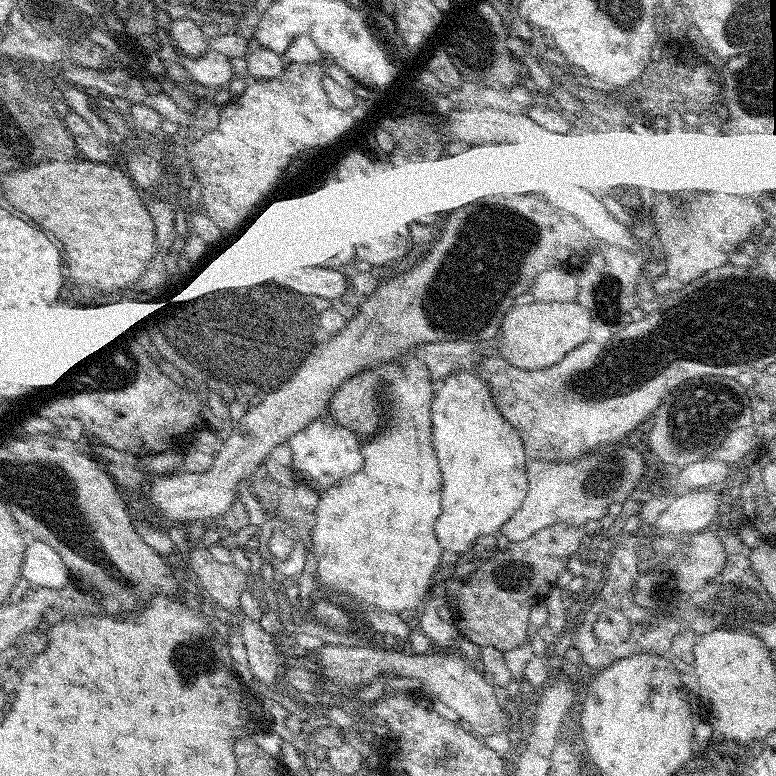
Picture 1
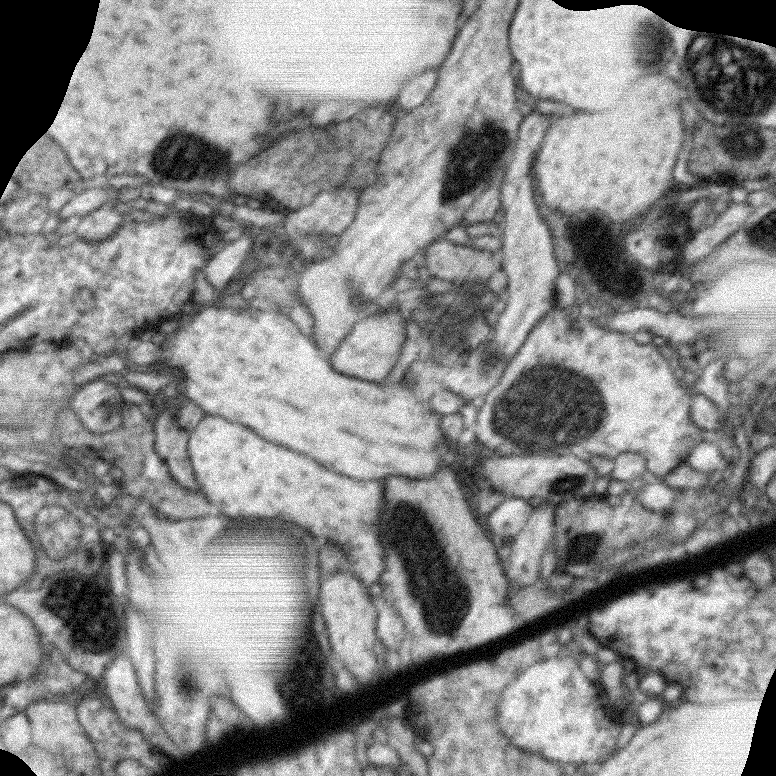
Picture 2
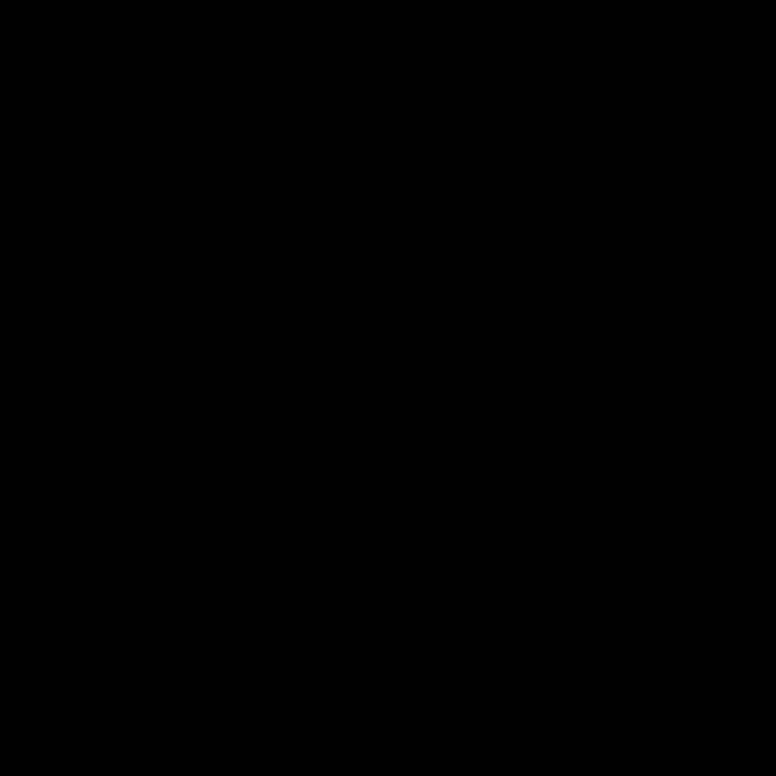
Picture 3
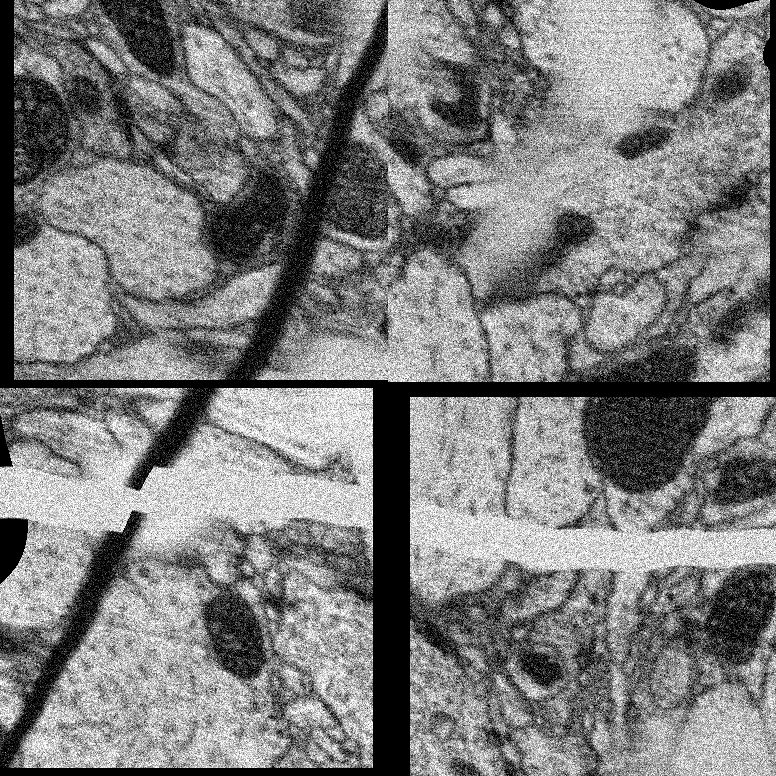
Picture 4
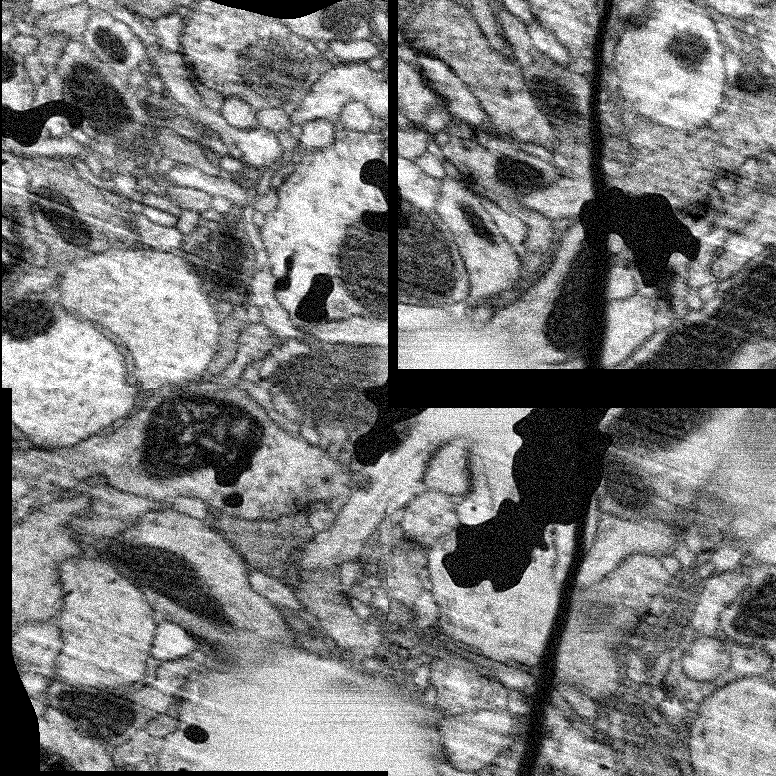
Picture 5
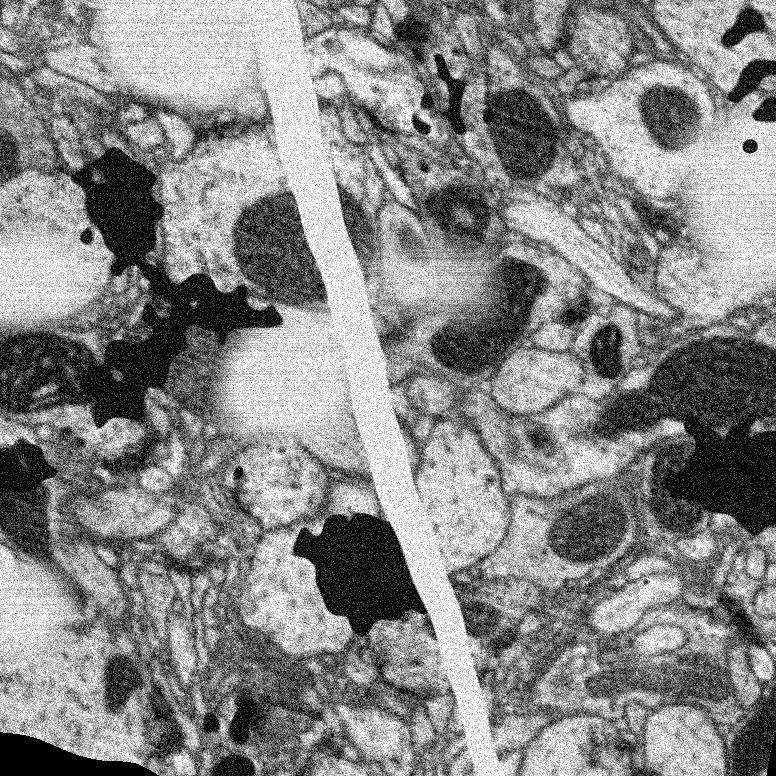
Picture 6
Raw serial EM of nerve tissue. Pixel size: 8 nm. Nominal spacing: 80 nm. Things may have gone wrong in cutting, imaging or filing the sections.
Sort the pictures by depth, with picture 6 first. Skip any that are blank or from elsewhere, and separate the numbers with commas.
6, 1, 5, 2, 4

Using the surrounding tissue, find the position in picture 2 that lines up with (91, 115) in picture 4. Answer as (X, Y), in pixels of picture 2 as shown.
(726, 147)

